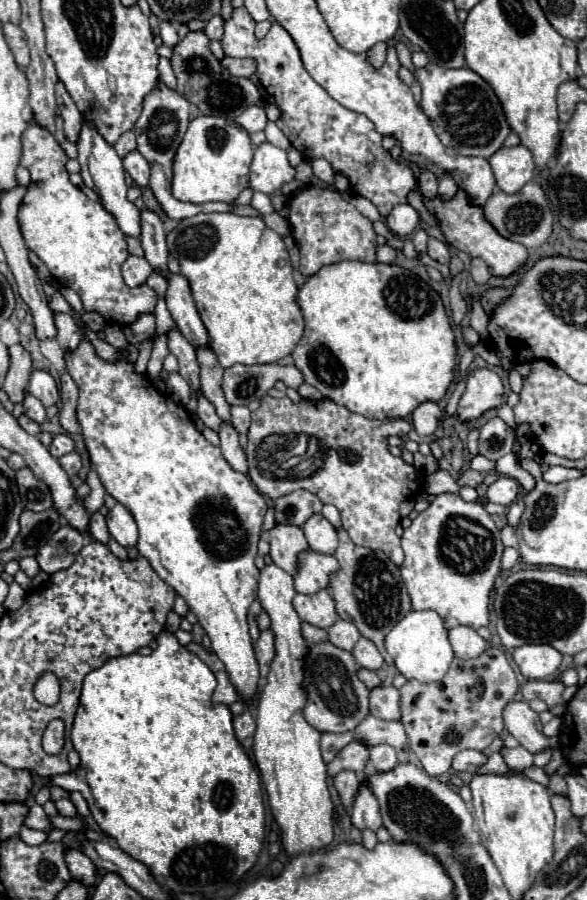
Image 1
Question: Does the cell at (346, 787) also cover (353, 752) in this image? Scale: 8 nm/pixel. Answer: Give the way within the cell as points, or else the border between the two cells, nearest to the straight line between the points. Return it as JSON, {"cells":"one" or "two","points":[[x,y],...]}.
{"cells":"two","points":[[333,778],[335,774],[338,774],[340,771],[343,770],[354,771],[354,773],[357,773],[357,776],[361,778]]}

